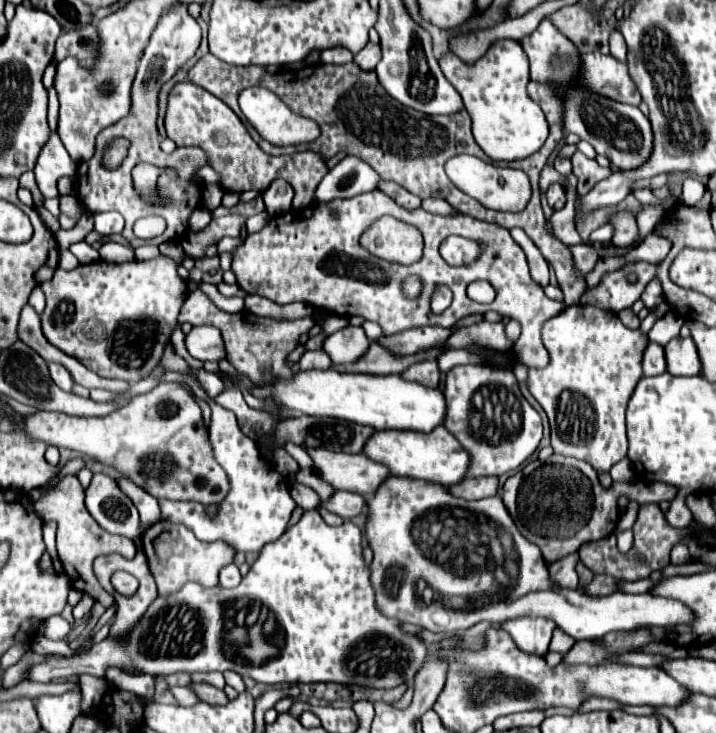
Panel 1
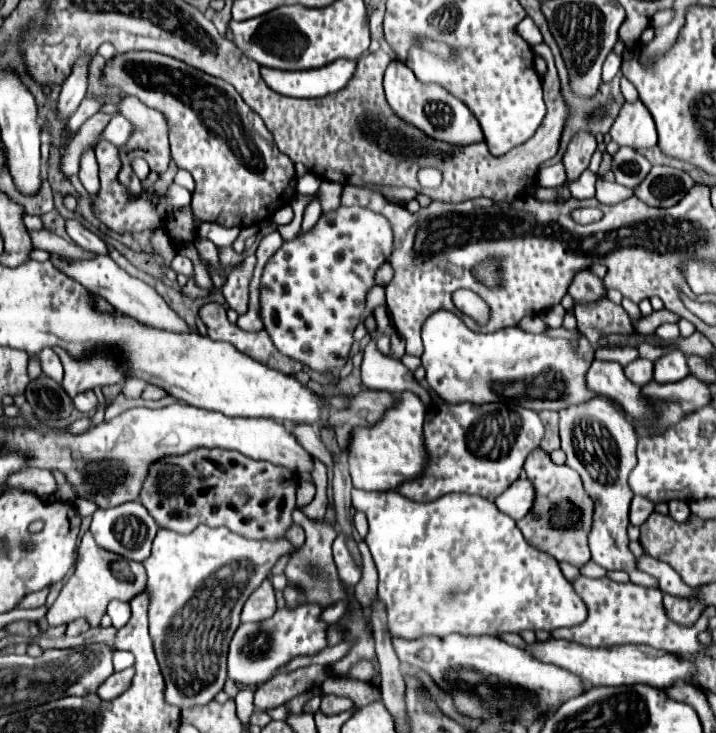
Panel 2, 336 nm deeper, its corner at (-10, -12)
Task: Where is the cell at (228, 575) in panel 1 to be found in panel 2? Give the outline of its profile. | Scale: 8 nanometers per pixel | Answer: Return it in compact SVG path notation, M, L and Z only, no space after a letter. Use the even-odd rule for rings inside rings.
M265 580L245 602L241 612L241 622L261 622L275 614L275 590L269 580Z

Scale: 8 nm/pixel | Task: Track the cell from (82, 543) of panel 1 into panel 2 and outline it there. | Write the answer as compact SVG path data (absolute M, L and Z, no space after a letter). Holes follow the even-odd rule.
M87 530L79 544L79 558L75 564L75 572L65 582L55 604L47 612L47 626L53 628L53 626L69 624L77 618L85 618L91 626L99 626L99 620L105 614L107 604L111 600L117 598L121 602L129 602L135 594L143 592L145 584L147 584L147 574L145 574L145 568L141 562L131 562L113 552L99 548L95 544L95 538Z

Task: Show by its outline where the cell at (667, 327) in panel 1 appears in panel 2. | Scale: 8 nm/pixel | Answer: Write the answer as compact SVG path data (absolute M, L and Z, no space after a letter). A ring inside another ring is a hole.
M602 348L595 351L595 358L604 361L617 361L622 366L626 366L631 361L639 357L638 348Z

